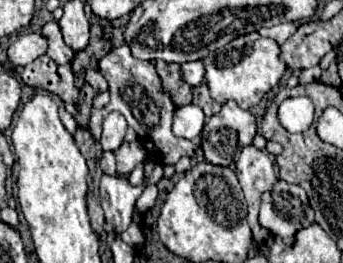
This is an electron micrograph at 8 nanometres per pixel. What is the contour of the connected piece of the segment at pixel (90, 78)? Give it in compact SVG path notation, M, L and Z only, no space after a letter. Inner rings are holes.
M91 69L87 70L85 72L85 81L96 92L103 92L104 90L108 90L108 83L99 71L91 70ZM94 85L96 85L96 87L100 87L100 91L98 91L98 89L96 89Z

